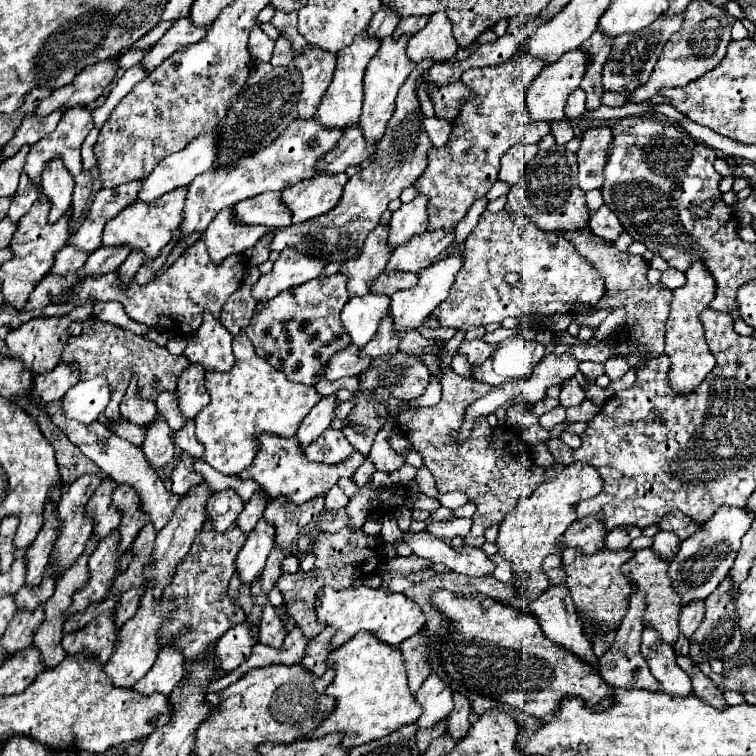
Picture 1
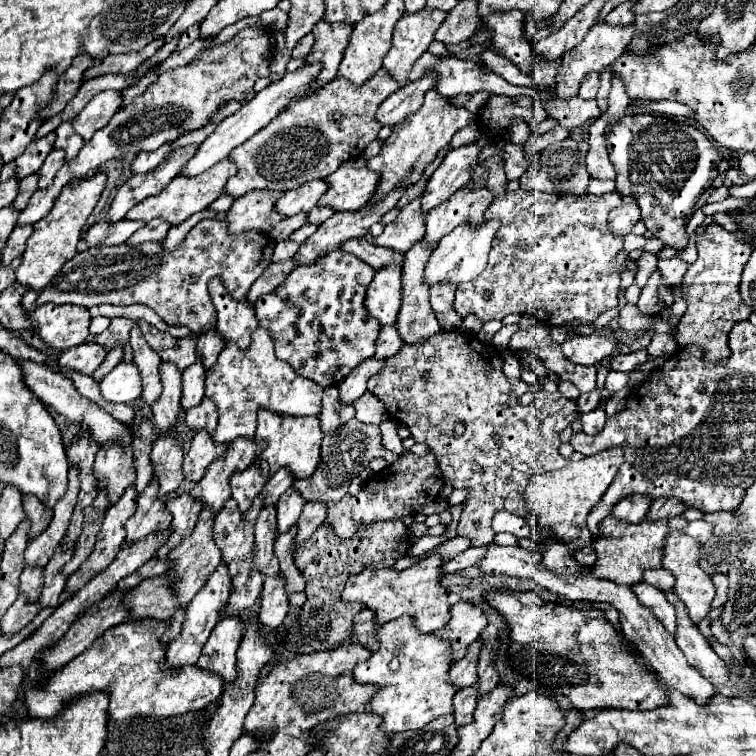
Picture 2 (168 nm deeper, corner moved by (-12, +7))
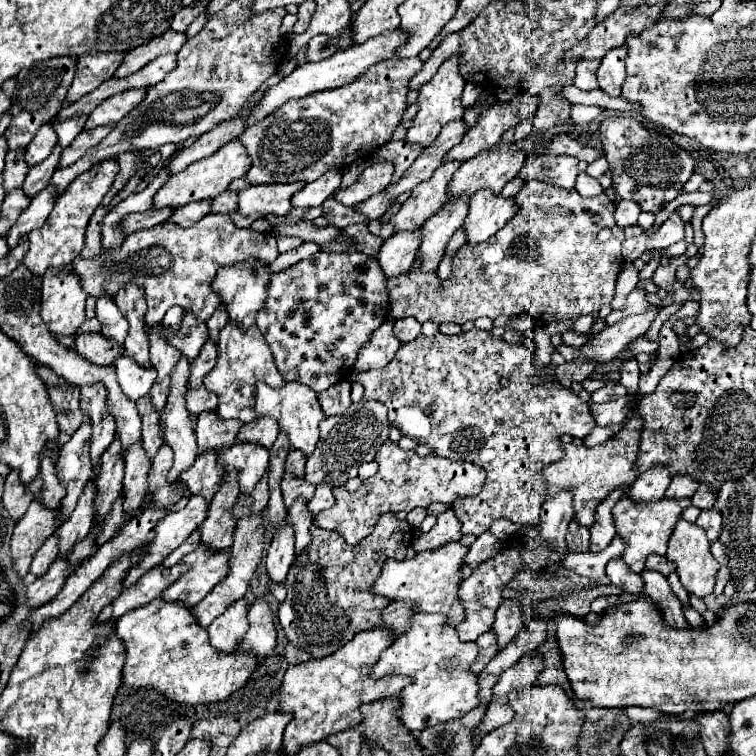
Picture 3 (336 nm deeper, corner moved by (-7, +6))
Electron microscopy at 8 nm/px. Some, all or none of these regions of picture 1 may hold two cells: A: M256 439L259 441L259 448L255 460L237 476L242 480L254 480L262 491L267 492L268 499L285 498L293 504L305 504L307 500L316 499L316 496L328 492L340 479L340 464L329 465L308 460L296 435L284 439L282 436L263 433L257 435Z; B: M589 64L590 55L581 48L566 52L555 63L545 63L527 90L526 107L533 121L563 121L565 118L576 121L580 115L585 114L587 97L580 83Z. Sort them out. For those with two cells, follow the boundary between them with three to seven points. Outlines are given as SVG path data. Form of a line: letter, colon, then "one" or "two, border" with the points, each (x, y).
A: one
B: two, border (579, 87), (575, 87), (565, 99), (563, 111), (567, 117)

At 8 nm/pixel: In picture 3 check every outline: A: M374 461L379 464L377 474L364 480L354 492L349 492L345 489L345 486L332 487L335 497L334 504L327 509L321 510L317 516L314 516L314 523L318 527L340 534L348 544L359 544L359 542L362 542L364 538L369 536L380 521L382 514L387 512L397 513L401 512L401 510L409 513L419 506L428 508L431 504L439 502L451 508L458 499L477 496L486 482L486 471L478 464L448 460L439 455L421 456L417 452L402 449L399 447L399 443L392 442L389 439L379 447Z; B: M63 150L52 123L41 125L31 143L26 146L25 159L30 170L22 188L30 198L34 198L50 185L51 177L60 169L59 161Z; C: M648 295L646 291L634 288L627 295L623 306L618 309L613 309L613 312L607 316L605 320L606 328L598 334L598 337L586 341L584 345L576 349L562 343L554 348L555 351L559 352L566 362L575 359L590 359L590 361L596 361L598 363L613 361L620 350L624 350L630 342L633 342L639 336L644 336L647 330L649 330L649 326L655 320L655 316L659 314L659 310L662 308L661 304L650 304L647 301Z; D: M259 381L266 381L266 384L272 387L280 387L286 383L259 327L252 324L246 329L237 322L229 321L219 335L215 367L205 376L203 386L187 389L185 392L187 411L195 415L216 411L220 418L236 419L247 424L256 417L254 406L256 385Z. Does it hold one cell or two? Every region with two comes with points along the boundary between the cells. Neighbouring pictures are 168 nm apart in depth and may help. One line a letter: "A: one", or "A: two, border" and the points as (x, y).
A: one
B: two, border (57, 142), (41, 161), (30, 167)
C: two, border (650, 304), (640, 313), (626, 315), (614, 323), (606, 325)
D: two, border (203, 386), (216, 396), (216, 410)

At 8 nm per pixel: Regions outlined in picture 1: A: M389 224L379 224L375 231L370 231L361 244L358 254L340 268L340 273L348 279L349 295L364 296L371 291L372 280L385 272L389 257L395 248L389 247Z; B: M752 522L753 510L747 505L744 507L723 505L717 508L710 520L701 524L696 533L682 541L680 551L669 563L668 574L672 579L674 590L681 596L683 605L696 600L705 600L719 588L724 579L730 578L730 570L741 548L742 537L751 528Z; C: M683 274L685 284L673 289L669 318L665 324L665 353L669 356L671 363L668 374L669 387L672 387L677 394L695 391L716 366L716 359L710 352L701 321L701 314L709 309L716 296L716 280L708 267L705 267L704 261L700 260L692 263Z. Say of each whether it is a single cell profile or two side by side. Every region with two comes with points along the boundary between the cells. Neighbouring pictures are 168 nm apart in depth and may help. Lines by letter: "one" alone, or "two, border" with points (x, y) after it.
A: one
B: one
C: one

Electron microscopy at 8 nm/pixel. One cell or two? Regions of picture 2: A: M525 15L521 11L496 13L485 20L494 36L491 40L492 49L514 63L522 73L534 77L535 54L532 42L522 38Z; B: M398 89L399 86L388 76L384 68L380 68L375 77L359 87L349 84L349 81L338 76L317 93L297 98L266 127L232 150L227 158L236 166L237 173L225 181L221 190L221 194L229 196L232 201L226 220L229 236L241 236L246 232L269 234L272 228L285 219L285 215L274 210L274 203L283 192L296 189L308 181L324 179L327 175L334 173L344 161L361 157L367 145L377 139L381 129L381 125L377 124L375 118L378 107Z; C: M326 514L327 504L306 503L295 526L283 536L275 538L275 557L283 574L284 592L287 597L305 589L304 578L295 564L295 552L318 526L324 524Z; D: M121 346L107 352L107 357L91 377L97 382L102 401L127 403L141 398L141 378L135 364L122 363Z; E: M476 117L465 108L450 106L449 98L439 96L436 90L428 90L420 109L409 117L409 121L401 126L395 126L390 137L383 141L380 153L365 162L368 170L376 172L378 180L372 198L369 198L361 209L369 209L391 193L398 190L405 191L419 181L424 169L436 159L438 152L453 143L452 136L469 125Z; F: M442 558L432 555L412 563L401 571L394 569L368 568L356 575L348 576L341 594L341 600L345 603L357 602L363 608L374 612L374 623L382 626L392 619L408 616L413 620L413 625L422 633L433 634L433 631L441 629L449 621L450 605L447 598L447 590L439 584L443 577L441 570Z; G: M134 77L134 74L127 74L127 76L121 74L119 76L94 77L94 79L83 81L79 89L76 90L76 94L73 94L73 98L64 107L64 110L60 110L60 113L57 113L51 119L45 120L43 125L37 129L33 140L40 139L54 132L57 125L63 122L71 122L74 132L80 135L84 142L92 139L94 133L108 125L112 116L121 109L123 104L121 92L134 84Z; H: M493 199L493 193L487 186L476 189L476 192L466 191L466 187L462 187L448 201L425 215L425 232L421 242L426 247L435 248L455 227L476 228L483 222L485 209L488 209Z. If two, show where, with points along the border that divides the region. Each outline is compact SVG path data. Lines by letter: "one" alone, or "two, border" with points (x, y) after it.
A: one
B: two, border (281, 193), (272, 189), (252, 189), (232, 201)
C: two, border (295, 526), (295, 535), (290, 547), (294, 554)
D: two, border (120, 362), (108, 372), (97, 382)
E: one
F: one
G: two, border (120, 92), (114, 89), (97, 92), (75, 115), (71, 122)
H: one

